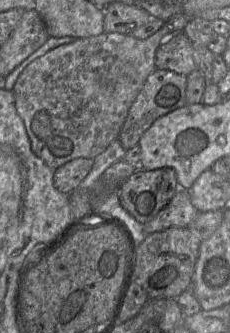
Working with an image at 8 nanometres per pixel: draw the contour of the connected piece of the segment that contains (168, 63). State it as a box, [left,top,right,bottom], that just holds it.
[155,33,197,76]

